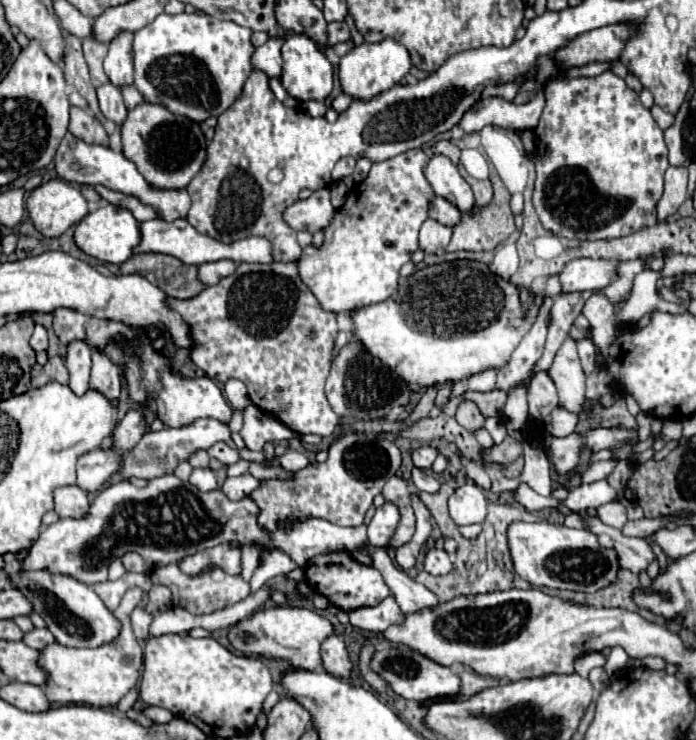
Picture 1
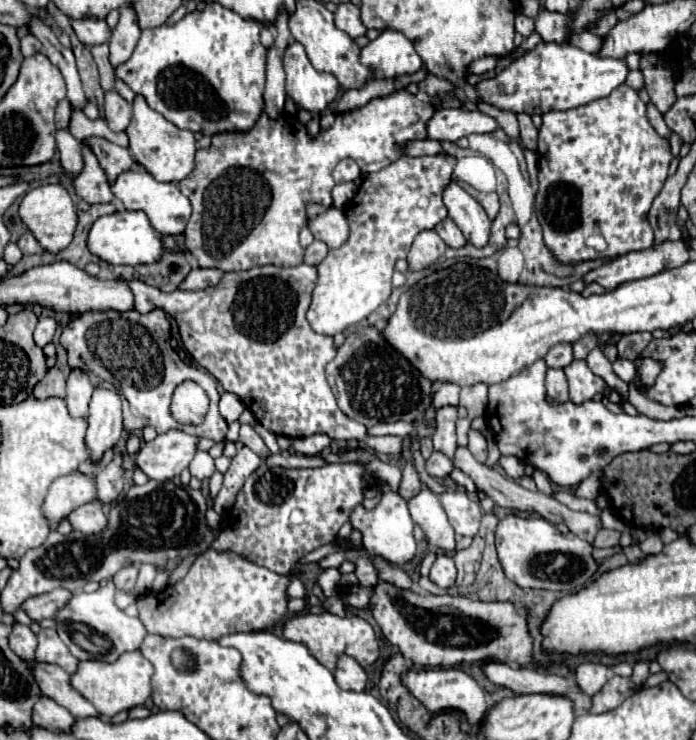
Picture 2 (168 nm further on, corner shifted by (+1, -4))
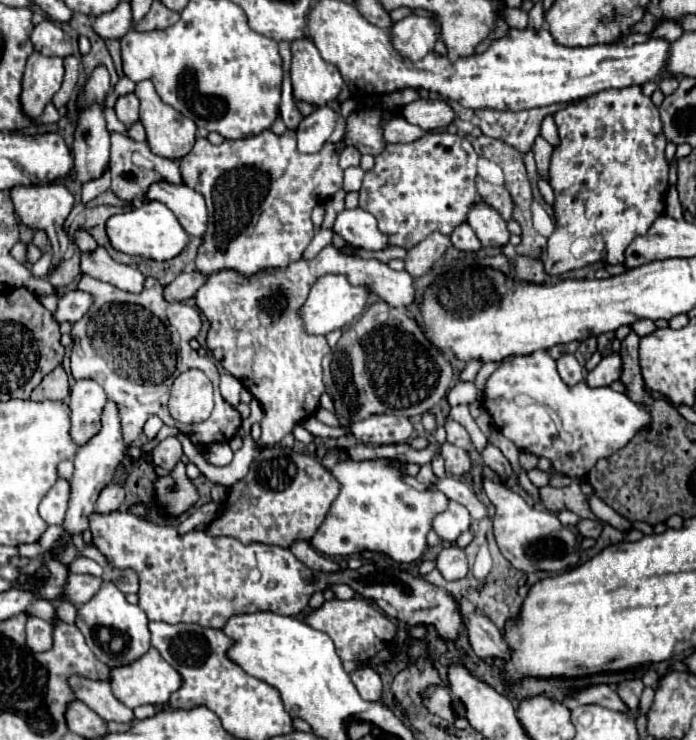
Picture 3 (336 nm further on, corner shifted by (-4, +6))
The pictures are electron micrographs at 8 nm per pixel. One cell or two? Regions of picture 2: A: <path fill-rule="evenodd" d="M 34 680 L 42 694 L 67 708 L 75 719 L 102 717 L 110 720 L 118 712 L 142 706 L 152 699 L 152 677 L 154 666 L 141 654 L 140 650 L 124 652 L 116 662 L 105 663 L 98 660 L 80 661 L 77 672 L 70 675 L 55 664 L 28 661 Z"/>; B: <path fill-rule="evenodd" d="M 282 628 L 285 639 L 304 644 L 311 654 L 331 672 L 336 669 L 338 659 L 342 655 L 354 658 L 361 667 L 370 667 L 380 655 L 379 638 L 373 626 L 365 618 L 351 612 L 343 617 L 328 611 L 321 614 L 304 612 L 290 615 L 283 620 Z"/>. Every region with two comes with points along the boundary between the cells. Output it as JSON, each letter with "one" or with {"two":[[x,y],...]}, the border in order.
{"A":{"two":[[71,675],[70,683],[92,704],[101,716]]},"B":"one"}

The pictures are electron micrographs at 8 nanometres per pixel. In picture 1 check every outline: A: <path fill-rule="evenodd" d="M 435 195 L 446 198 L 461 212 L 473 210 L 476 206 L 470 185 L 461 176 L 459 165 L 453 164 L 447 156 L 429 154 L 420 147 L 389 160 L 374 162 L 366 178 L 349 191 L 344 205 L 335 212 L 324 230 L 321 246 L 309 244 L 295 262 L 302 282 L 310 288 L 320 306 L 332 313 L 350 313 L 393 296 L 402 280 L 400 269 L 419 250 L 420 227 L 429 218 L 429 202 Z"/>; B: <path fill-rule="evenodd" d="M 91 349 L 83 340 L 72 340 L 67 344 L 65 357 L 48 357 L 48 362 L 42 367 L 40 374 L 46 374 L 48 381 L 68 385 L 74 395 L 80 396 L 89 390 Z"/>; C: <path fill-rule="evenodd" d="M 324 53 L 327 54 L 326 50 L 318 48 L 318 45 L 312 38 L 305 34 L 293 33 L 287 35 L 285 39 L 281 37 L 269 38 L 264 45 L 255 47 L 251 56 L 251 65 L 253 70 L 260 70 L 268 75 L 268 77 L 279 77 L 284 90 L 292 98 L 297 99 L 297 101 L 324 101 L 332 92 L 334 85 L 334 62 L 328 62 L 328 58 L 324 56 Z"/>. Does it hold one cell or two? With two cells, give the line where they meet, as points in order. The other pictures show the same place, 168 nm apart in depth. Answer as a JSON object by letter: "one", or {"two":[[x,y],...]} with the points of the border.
{"A":{"two":[[430,154],[423,172],[427,183],[435,194]]},"B":{"two":[[65,357],[64,365],[68,373],[67,384]]},"C":{"two":[[284,39],[280,47],[282,65],[279,77]]}}

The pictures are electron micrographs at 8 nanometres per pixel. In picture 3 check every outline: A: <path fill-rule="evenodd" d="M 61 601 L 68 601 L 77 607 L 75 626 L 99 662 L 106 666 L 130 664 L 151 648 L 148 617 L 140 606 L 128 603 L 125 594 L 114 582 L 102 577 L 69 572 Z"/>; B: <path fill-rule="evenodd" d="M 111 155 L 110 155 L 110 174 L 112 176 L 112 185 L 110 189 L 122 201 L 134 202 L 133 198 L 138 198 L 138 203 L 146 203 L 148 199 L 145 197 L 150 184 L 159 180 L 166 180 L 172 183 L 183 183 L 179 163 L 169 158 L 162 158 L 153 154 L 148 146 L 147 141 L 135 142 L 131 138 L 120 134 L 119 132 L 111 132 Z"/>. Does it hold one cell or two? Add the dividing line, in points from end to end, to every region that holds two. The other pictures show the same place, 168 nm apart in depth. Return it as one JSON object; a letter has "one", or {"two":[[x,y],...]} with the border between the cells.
{"A":{"two":[[104,579],[86,601],[76,606]]},"B":"one"}

